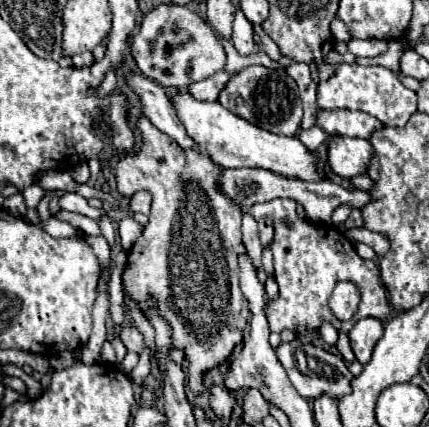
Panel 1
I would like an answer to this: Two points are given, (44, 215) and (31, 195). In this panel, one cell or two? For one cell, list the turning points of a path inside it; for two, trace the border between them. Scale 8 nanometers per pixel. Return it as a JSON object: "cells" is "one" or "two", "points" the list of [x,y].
{"cells":"two","points":[[36,209],[37,205],[41,202],[43,195],[46,193],[46,190]]}

